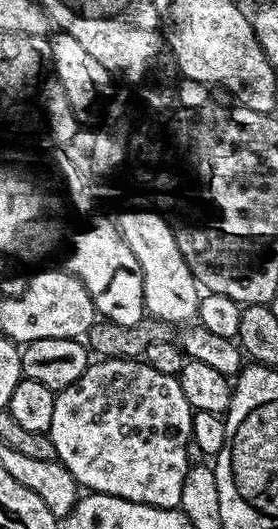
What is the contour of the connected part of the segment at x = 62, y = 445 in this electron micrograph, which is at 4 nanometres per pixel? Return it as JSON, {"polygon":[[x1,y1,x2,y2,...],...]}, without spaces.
{"polygon":[[104,358,94,361,83,372,81,379,67,388,56,391,55,412,51,416,51,428,49,429,49,439,55,444,57,453,56,461,62,466,66,466,71,472,71,476,76,480,78,487,94,494,110,494,123,500,131,500,139,504,147,504,155,508,167,508,176,510,181,505,183,496,183,480,187,476,190,464,187,460,187,446,193,437,193,412,187,404,187,396,183,396,180,377,164,374,161,370,156,370,153,366,148,366,145,360,134,360,131,358]]}

